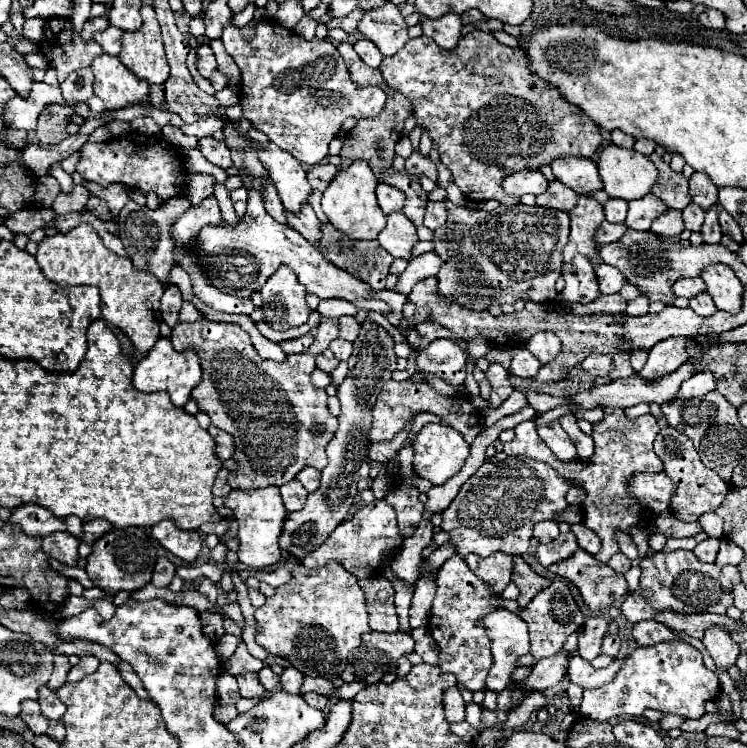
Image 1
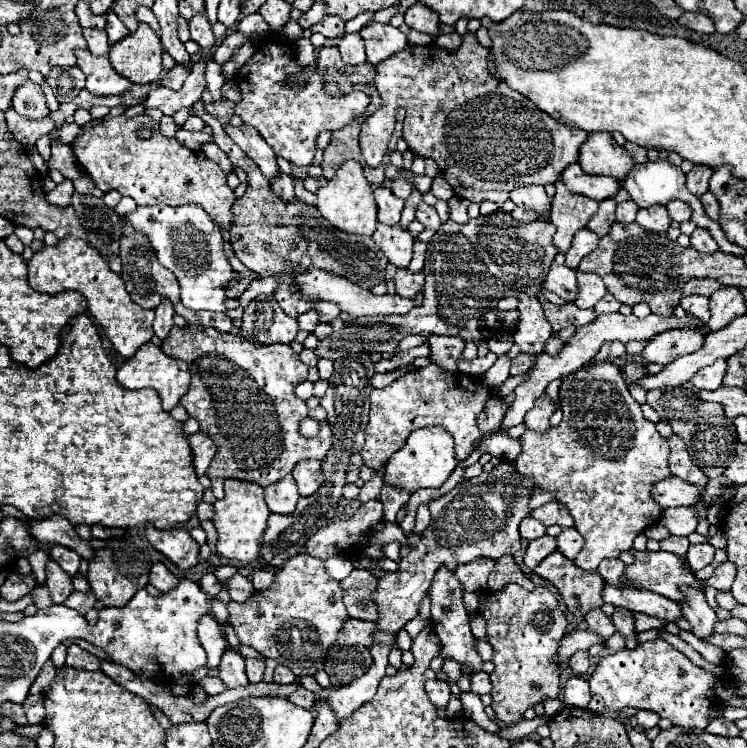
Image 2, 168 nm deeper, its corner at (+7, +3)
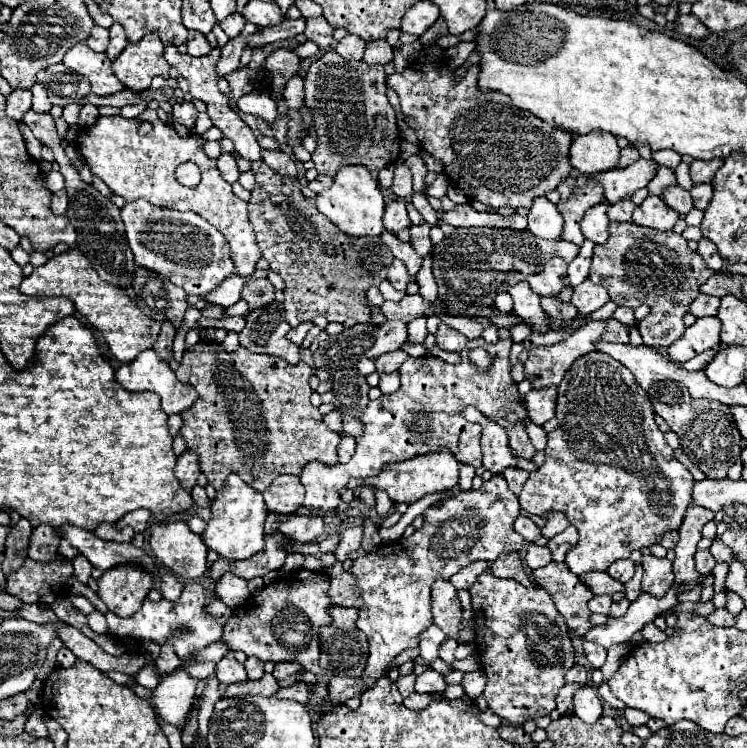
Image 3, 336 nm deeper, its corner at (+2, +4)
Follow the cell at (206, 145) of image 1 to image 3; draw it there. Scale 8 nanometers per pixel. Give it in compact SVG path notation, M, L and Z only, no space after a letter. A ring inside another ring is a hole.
M222 153L222 157L218 159L218 171L220 171L222 179L224 179L224 181L228 181L230 185L238 181L240 171L238 171L238 167L236 167L236 159L234 159L232 155Z

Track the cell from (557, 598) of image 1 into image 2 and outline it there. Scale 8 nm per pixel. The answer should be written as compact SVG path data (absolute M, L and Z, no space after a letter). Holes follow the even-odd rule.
M509 584L501 592L485 592L481 606L479 606L479 614L487 618L489 644L495 650L495 656L493 656L495 670L491 672L491 684L493 684L493 690L491 690L493 704L491 706L497 714L497 720L505 724L515 724L523 718L523 712L527 708L535 706L537 702L543 702L545 698L559 696L559 670L553 664L553 656L557 654L559 640L565 636L567 618L565 618L563 606L559 604L557 596L549 588L539 586L533 592L529 592L517 584Z

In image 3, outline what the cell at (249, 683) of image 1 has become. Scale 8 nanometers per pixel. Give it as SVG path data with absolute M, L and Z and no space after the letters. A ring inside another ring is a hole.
M228 651L228 653L218 661L218 665L216 665L216 677L218 677L222 683L226 683L226 685L230 685L230 683L240 683L240 681L246 681L246 679L248 679L244 665L234 659L234 653L232 653L232 651Z

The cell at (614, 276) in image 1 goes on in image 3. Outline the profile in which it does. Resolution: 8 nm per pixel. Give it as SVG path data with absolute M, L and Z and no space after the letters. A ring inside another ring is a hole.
M584 281L578 287L574 287L572 303L576 305L580 315L588 315L588 313L600 309L606 301L610 301L610 297L602 285L594 285L590 281Z

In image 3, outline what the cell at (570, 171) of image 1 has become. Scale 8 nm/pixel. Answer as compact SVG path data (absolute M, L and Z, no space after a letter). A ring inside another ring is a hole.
M638 159L636 163L632 163L626 169L612 169L606 173L596 173L592 179L602 183L606 199L610 203L622 201L622 199L630 199L634 191L646 187L646 183L650 183L650 179L654 177L654 171L658 171L658 163L656 161L648 161L648 159Z

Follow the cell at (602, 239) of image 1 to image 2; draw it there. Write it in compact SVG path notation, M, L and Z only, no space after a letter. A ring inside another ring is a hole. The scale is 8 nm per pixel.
M583 228L581 232L577 232L573 236L569 252L565 254L567 256L567 266L577 268L577 264L581 262L581 258L587 256L589 252L593 252L593 248L597 248L599 240L601 240L601 236L597 236L595 232L589 232L589 228Z

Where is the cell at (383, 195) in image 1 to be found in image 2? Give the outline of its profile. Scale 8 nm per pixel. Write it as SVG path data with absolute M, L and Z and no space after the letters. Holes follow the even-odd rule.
M375 186L373 188L375 204L377 204L377 218L381 224L397 224L403 210L403 200L393 196L393 192L387 186Z

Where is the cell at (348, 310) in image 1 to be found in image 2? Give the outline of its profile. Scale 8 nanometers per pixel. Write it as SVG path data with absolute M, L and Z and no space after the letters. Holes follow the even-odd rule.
M309 310L305 314L299 316L299 328L301 330L307 330L307 332L313 332L313 328L319 324L319 314L315 310Z

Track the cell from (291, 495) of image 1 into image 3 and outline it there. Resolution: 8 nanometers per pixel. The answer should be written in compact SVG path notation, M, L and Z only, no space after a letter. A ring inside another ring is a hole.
M278 475L272 485L262 493L272 513L290 515L302 507L302 483L294 475Z

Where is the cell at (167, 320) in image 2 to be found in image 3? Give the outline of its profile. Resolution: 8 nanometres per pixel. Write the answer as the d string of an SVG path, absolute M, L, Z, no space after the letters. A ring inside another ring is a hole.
M166 321L166 323L162 323L162 331L160 331L160 335L158 335L156 343L154 343L154 351L166 363L172 357L172 341L174 341L174 335L176 335L174 325L170 325L170 321Z

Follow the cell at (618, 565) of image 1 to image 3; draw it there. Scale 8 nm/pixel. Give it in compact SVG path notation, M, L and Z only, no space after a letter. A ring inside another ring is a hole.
M620 559L608 567L608 575L620 583L630 581L634 577L634 571L636 571L636 565L630 559Z

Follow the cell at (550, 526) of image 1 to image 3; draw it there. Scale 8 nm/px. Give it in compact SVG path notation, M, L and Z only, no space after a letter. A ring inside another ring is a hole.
M522 515L516 517L514 531L518 531L528 543L532 543L532 541L536 541L540 537L540 529L534 525L534 521L530 521L528 517L522 517Z

